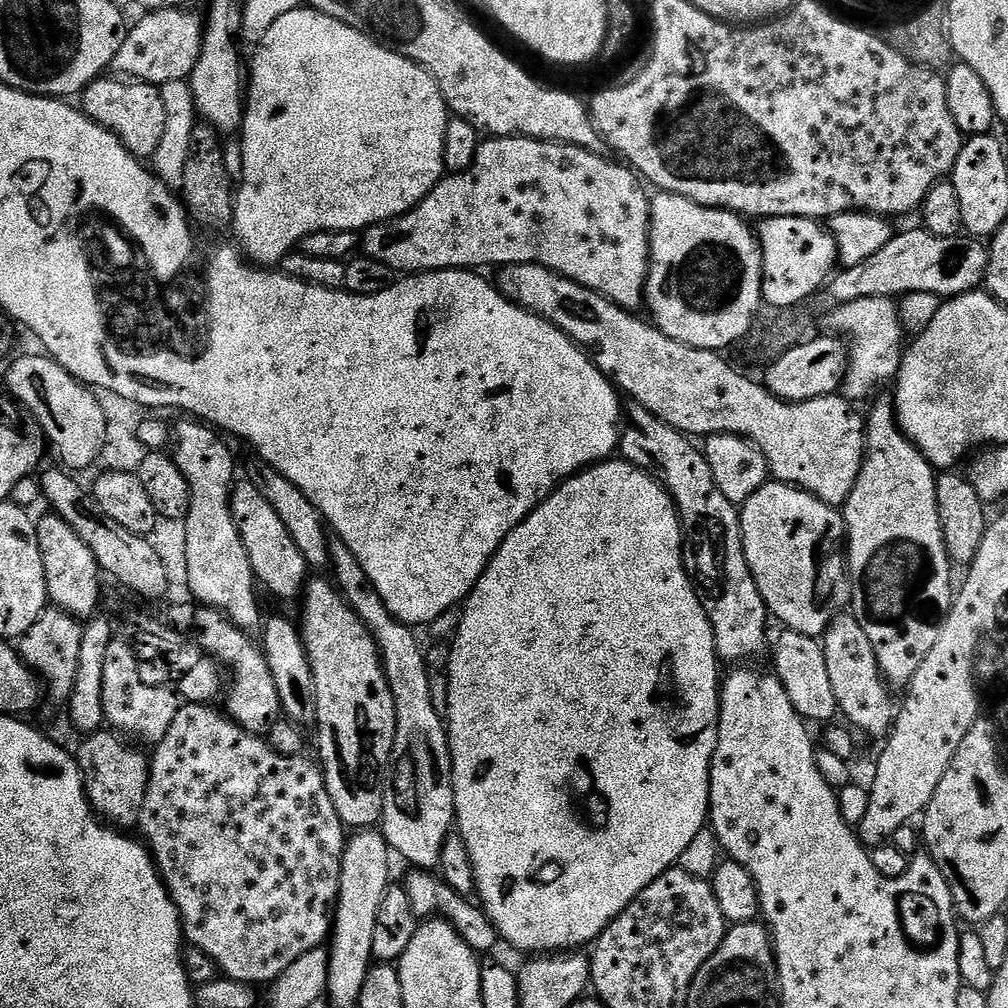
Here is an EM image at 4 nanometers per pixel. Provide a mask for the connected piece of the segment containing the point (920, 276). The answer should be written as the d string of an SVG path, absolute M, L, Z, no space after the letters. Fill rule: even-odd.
M916 226L909 232L897 231L878 254L870 254L858 266L841 267L826 285L829 305L854 302L858 298L901 298L911 292L925 292L939 298L977 291L984 283L988 246L983 239L967 235L935 236Z

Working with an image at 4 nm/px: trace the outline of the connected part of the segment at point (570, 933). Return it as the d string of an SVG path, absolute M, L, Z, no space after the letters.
M609 458L609 459L606 459L606 460L601 460L601 461L600 461L600 463L599 463L599 464L594 464L594 465L592 465L592 467L591 467L591 468L585 468L585 469L584 469L584 471L583 471L583 472L577 472L577 473L576 473L576 475L574 475L574 476L571 476L571 478L570 478L570 479L568 479L568 480L565 480L565 481L564 481L564 483L562 483L562 484L557 484L557 485L556 485L556 487L555 487L555 488L553 488L553 490L552 490L552 492L551 492L551 494L549 494L549 496L548 496L548 497L547 497L547 498L546 498L546 499L545 499L545 500L541 500L541 501L540 501L540 505L538 505L538 507L537 507L537 508L535 508L535 510L534 510L534 511L533 511L533 512L532 512L532 513L530 513L530 515L529 515L529 516L528 516L528 517L527 517L527 518L525 518L525 520L523 520L523 521L522 521L522 523L520 523L520 525L518 525L518 526L517 526L517 527L516 527L516 528L515 528L515 530L514 530L514 531L512 531L512 532L511 532L511 534L509 534L509 536L508 536L508 537L506 537L506 538L505 538L505 540L504 540L504 541L503 541L503 542L502 542L502 546L498 546L498 550L497 550L497 551L496 551L496 552L495 552L495 553L494 553L494 554L493 554L493 555L492 555L492 561L490 561L490 563L489 563L489 564L488 564L488 565L487 565L487 566L486 566L486 570L485 570L485 571L484 571L484 573L483 573L483 574L482 574L482 578L478 578L478 582L477 582L477 583L476 583L476 585L475 585L475 586L474 586L474 590L473 590L473 591L472 591L472 593L470 593L470 594L469 594L469 595L468 595L468 599L467 599L467 600L465 600L465 601L464 601L464 603L463 603L463 605L462 605L462 611L461 611L461 613L460 613L460 625L459 625L459 626L458 626L458 630L457 630L457 631L456 631L456 635L455 635L455 636L453 636L453 637L451 637L451 640L450 640L450 645L451 645L451 652L450 652L450 654L449 654L449 664L448 664L448 667L447 667L447 669L446 669L446 675L447 675L447 677L448 677L448 711L447 711L447 713L446 713L446 727L447 727L447 729L448 729L448 749L449 749L449 750L450 750L450 754L451 754L451 755L452 755L452 785L453 785L453 786L454 786L454 794L455 794L455 795L456 795L456 818L455 818L455 821L454 821L454 824L455 824L455 827L456 827L456 828L457 828L457 829L458 829L458 835L459 835L459 836L460 836L460 837L461 837L461 838L463 838L463 840L464 840L464 841L465 841L465 842L466 842L466 850L467 850L467 851L468 851L468 857L469 857L469 858L470 858L470 862L471 862L471 863L472 863L472 873L473 873L473 874L474 874L474 882L475 882L475 883L476 883L476 891L475 891L475 895L476 895L476 896L477 896L477 897L478 897L478 903L479 903L479 905L480 905L480 907L481 907L481 908L483 908L483 910L484 910L484 913L486 913L486 915L488 915L488 917L489 917L489 918L490 918L490 922L491 922L491 923L492 923L492 925L494 925L494 926L495 926L495 927L496 927L496 931L497 931L497 933L498 933L498 936L499 936L499 939L500 939L500 940L501 940L501 941L503 941L503 943L504 943L504 940L505 940L505 942L506 942L506 943L508 943L508 944L513 944L513 946L514 946L514 947L516 947L516 948L521 948L521 950L522 950L522 951L524 951L524 952L528 952L528 953L524 953L524 954L555 954L555 953L557 953L557 952L559 952L559 951L561 951L561 950L580 950L580 949L583 949L583 948L584 948L584 947L585 947L585 946L584 946L584 945L583 945L583 944L588 944L588 945L591 945L591 944L592 944L592 943L593 943L593 942L594 942L594 941L596 941L596 940L597 940L597 938L598 938L598 937L599 937L599 936L600 936L600 935L601 935L601 934L602 934L602 933L604 933L604 931L605 931L605 930L606 930L606 926L610 926L610 922L614 922L614 918L618 918L618 917L619 917L619 916L621 916L621 915L622 915L622 913L623 913L623 912L625 912L625 910L627 910L627 909L628 909L628 907L629 907L629 906L630 906L630 902L634 902L634 898L638 898L638 894L642 894L642 890L646 890L646 886L650 886L650 882L654 882L654 878L658 878L658 877L659 877L659 876L660 876L660 875L662 875L662 874L663 874L663 872L664 872L664 871L666 871L666 869L667 869L667 868L674 868L674 867L677 867L677 865L679 865L679 863L680 863L680 859L681 859L681 858L682 858L682 850L686 850L686 846L690 846L690 842L691 842L691 840L693 840L693 839L694 839L694 837L696 837L696 835L698 835L698 833L700 833L700 832L701 832L701 831L702 831L702 829L703 829L703 828L704 828L704 827L705 827L705 826L706 826L706 825L707 825L707 824L708 824L708 794L709 794L709 792L710 792L710 770L711 770L711 769L712 769L712 755L713 755L713 754L714 754L714 750L715 750L715 749L716 749L716 743L717 743L717 742L718 742L718 726L719 726L719 725L720 725L720 689L721 689L721 687L722 687L722 671L721 671L721 672L720 672L720 668L719 668L719 666L720 666L720 667L721 667L721 665L720 665L720 664L719 664L719 663L718 663L718 657L717 657L717 654L716 654L716 643L715 643L715 642L714 642L714 630L713 630L713 629L712 629L712 627L711 627L711 626L710 626L710 622L709 622L709 621L708 621L708 615L707 615L707 614L706 614L706 610L705 610L705 609L704 609L704 602L703 602L703 600L701 600L701 599L700 599L700 593L699 593L699 591L697 591L697 589L696 589L696 588L695 588L695 587L694 587L694 585L693 585L693 582L692 582L692 578L691 578L691 576L689 576L689 574L688 574L688 572L687 572L687 570L686 570L686 569L685 569L685 568L684 568L684 549L683 549L683 546L684 546L684 536L683 536L683 534L681 534L681 533L680 533L680 516L679 516L679 514L678 514L678 513L677 513L677 512L676 512L676 503L674 503L674 501L672 501L672 496L671 496L671 494L669 494L669 492L667 492L667 490L665 490L665 489L664 489L664 485L663 485L663 484L661 484L661 483L660 483L660 481L659 481L659 480L657 480L657 479L656 479L656 477L655 477L655 476L653 476L653 475L651 475L651 474L649 474L649 473L647 473L647 472L645 472L645 471L644 471L644 469L642 469L642 468L635 468L635 467L634 467L634 466L633 466L633 465L632 465L632 464L629 464L629 463L628 463L628 461L627 461L627 460L625 460L625 459L623 459L623 458Z

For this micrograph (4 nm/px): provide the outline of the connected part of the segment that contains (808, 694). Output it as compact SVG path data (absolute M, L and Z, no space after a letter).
M787 630L781 631L781 633L781 636L776 640L776 645L772 648L772 660L776 663L774 675L785 688L786 695L793 703L794 710L808 722L811 722L811 720L835 721L832 719L837 719L838 709L834 698L834 690L830 687L830 674L826 671L826 654L824 653L823 643L815 636L807 636L806 634L798 634Z

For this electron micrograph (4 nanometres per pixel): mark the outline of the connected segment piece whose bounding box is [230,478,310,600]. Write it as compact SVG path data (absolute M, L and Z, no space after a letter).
M249 478L237 479L232 485L230 510L234 514L234 522L238 526L238 534L242 534L242 546L246 546L246 558L250 558L252 573L261 585L264 584L280 600L292 600L301 595L304 585L310 576L306 558L302 558L302 550L294 546L294 538L290 538L290 530L286 530L282 518L266 502L266 497L258 491L258 486Z

